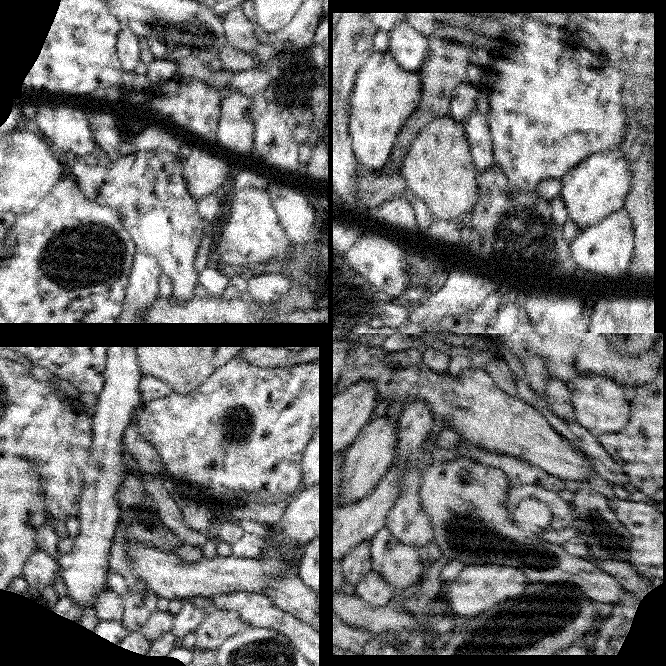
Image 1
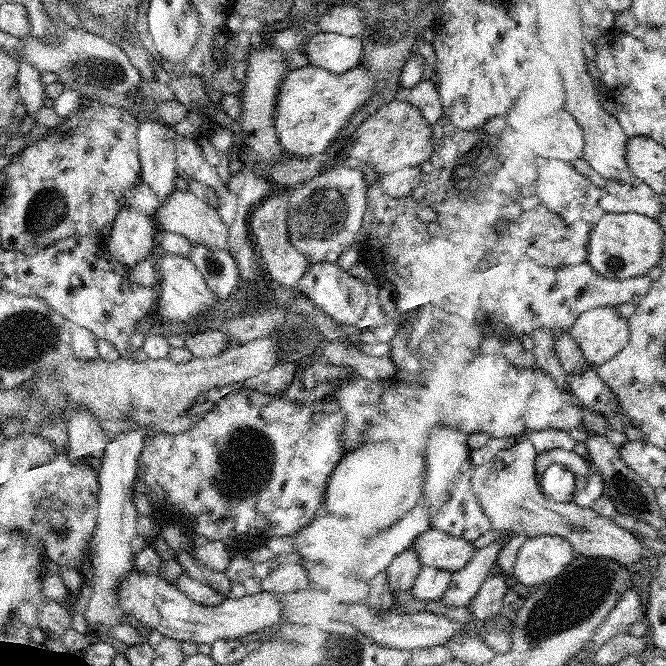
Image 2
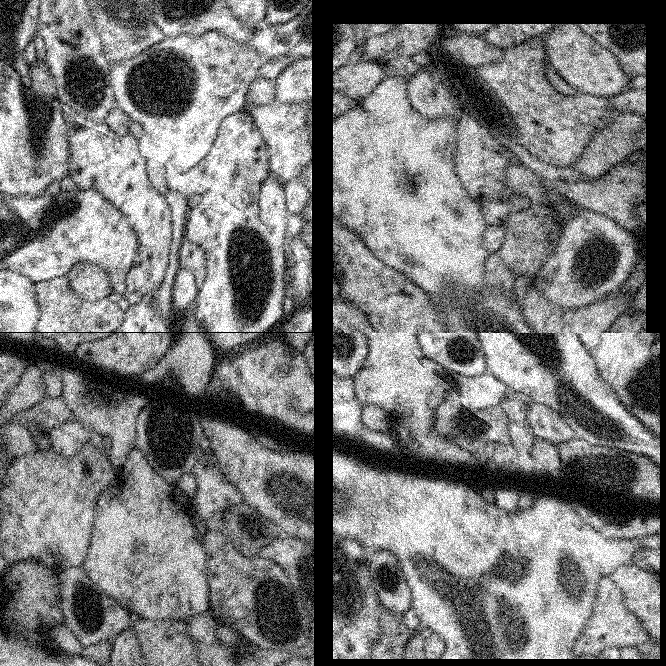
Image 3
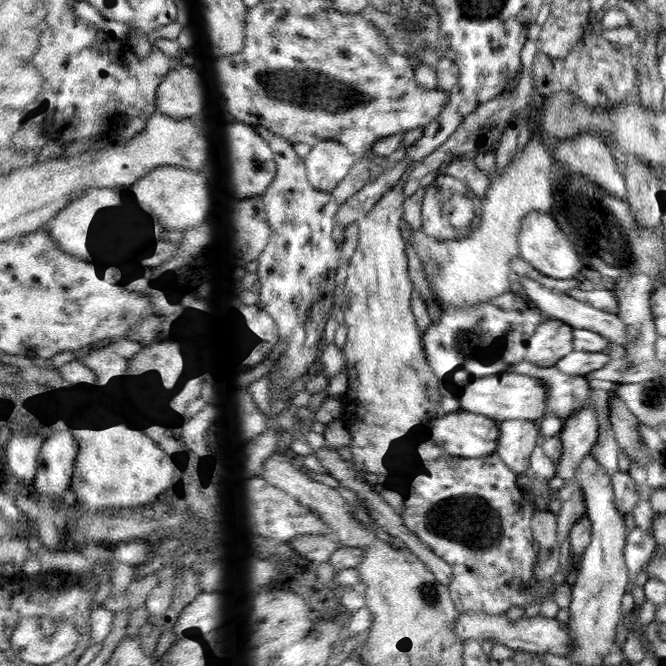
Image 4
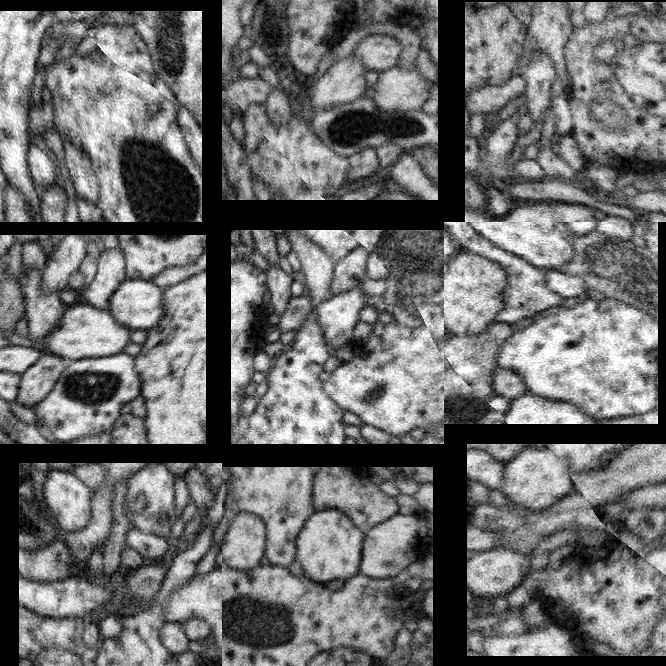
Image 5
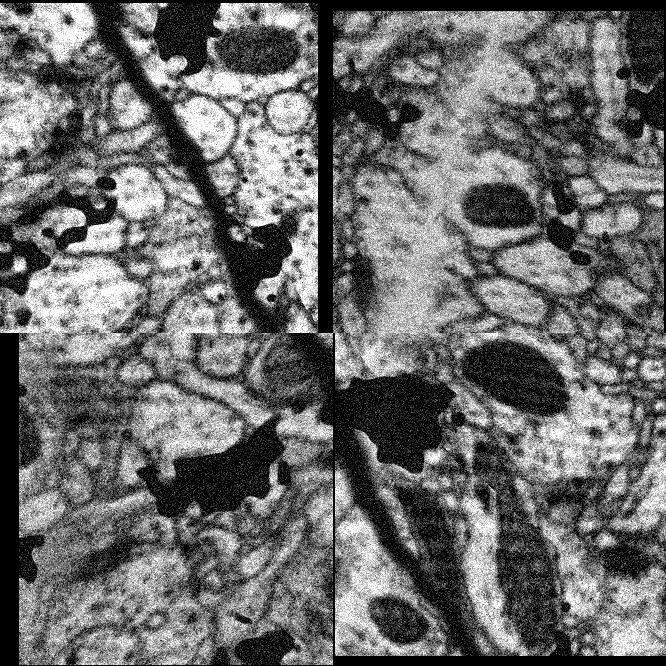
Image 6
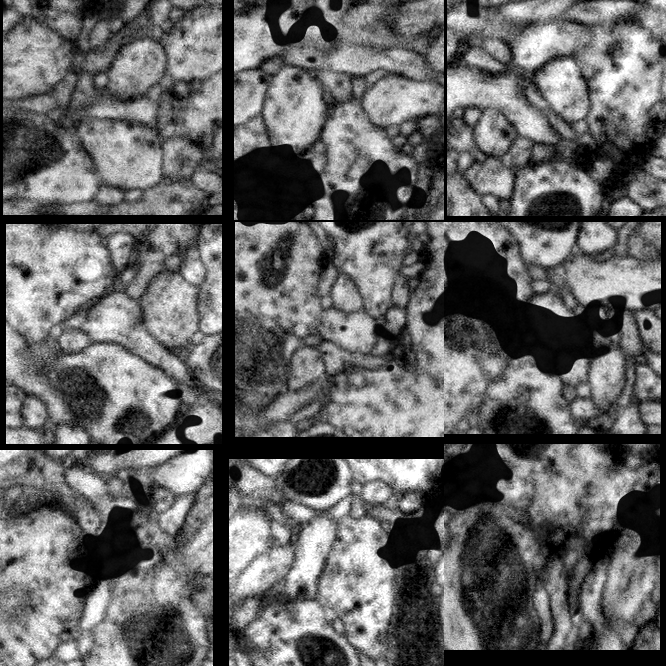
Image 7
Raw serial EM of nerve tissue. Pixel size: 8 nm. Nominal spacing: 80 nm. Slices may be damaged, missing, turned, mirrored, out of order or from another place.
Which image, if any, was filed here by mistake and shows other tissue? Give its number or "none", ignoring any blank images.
3

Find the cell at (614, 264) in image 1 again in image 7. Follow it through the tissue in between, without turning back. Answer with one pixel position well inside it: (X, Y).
(130, 156)

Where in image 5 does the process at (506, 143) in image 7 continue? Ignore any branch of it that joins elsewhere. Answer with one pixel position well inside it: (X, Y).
(153, 482)

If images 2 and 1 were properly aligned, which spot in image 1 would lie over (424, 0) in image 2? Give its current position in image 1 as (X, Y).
(489, 20)

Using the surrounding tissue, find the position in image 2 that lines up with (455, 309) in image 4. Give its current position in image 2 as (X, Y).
(481, 477)

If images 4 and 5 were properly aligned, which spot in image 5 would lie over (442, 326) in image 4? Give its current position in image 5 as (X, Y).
(123, 401)

